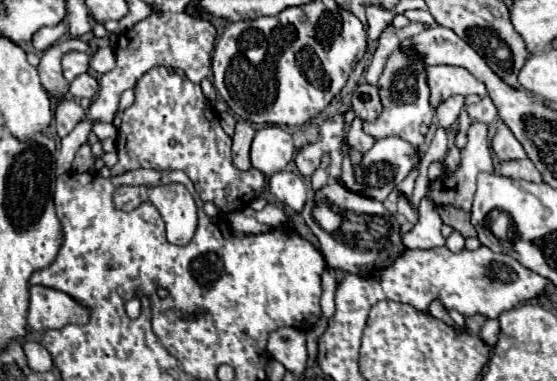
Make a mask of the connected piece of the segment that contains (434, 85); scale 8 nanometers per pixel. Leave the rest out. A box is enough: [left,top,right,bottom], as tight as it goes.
[427,64,487,108]

